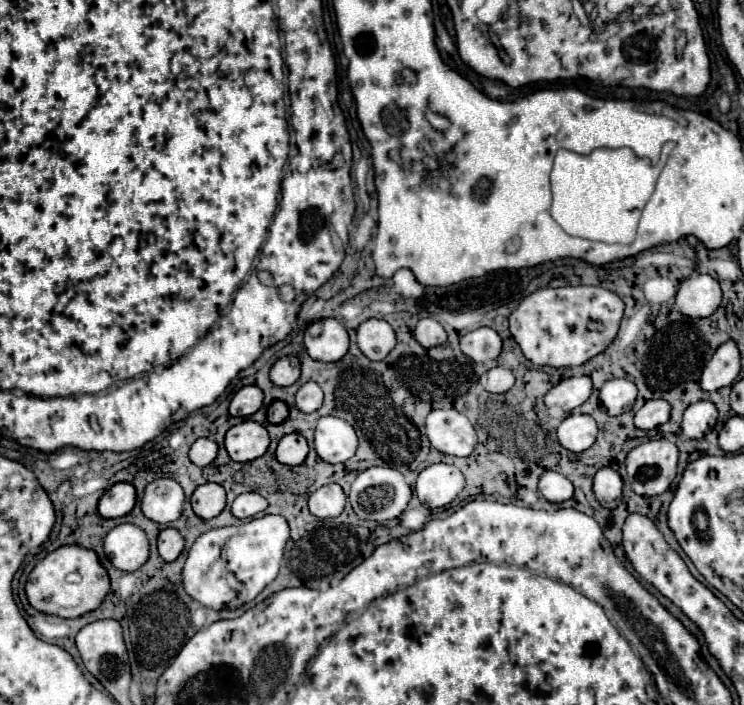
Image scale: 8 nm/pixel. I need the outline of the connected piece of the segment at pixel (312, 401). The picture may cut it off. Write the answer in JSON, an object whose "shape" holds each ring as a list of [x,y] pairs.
{"shape":[[[306,382],[296,392],[296,408],[302,412],[314,412],[322,406],[322,388],[316,382]]]}

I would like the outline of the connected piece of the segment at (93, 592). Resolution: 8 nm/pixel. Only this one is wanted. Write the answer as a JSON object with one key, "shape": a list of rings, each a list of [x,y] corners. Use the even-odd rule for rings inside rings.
{"shape":[[[60,546],[34,566],[34,570],[28,574],[24,590],[30,606],[36,608],[38,612],[60,616],[60,618],[78,618],[100,606],[100,602],[110,590],[110,580],[104,566],[98,562],[98,556],[92,550],[82,546]],[[70,572],[80,574],[78,584],[66,582],[66,576]]]}

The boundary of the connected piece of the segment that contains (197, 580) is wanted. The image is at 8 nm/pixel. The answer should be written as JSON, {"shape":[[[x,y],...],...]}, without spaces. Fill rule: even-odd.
{"shape":[[[262,516],[237,526],[208,530],[192,544],[184,570],[182,586],[190,598],[212,610],[236,610],[254,600],[276,576],[284,556],[290,528],[284,516]]]}

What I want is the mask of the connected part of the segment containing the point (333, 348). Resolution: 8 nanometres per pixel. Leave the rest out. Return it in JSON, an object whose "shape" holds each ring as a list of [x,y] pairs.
{"shape":[[[336,318],[322,320],[324,332],[318,338],[304,334],[304,348],[310,358],[322,362],[338,362],[348,350],[348,332]]]}

